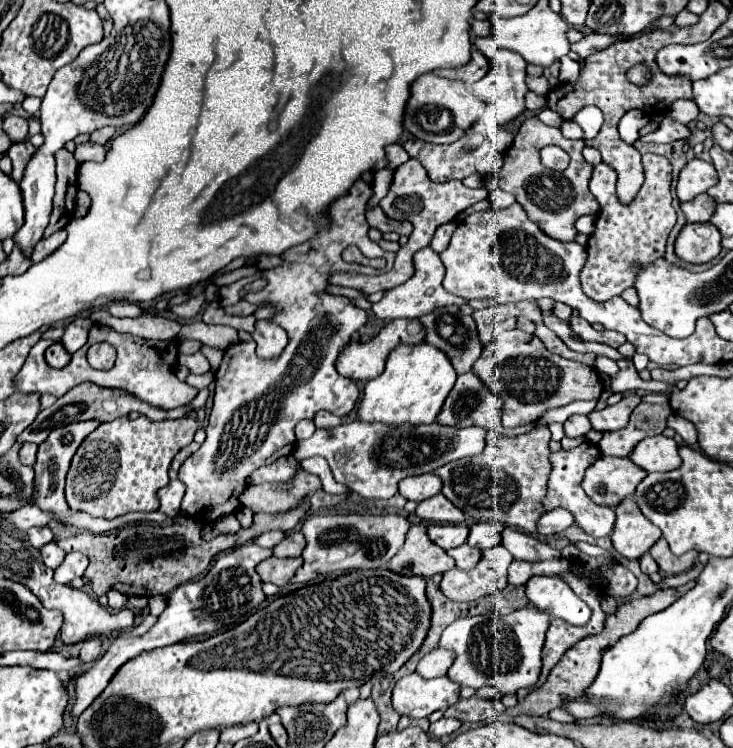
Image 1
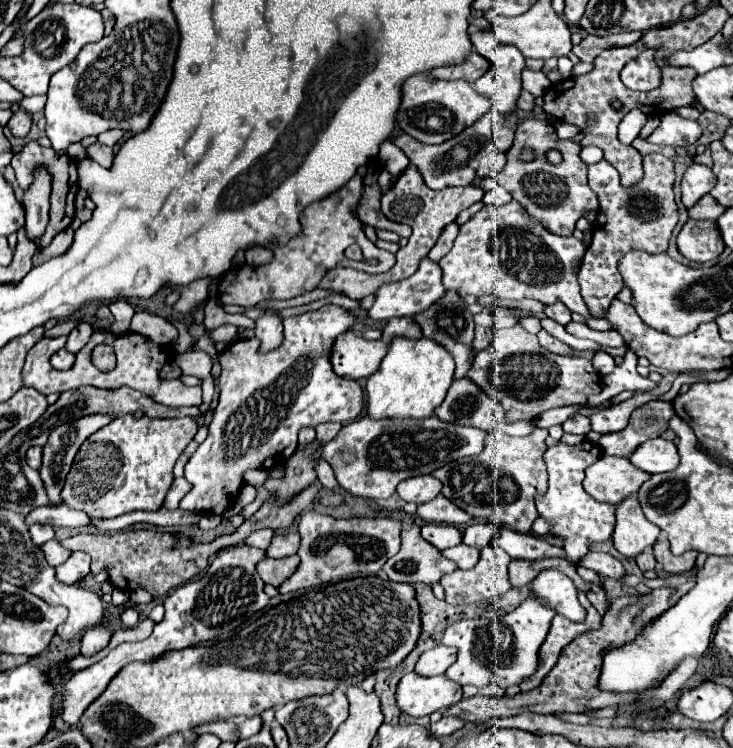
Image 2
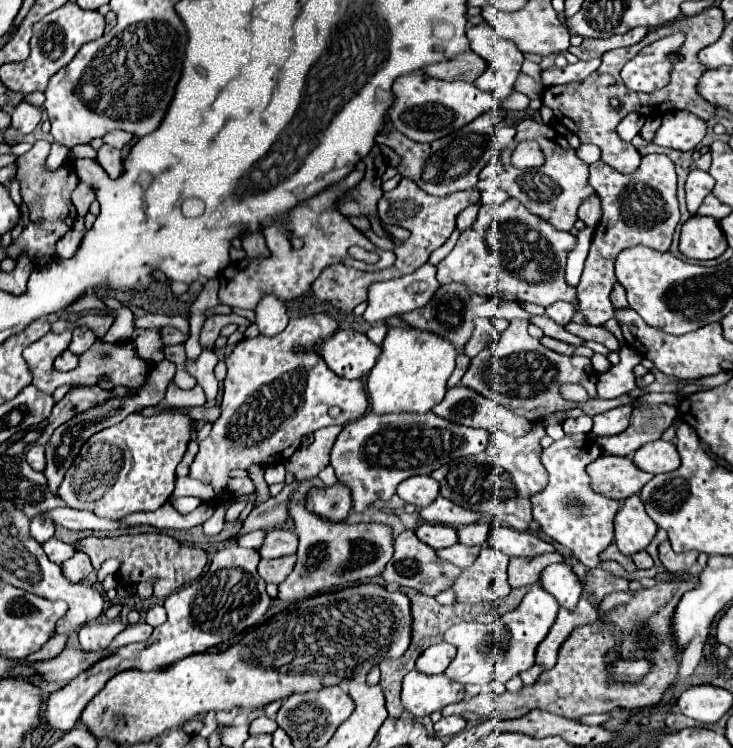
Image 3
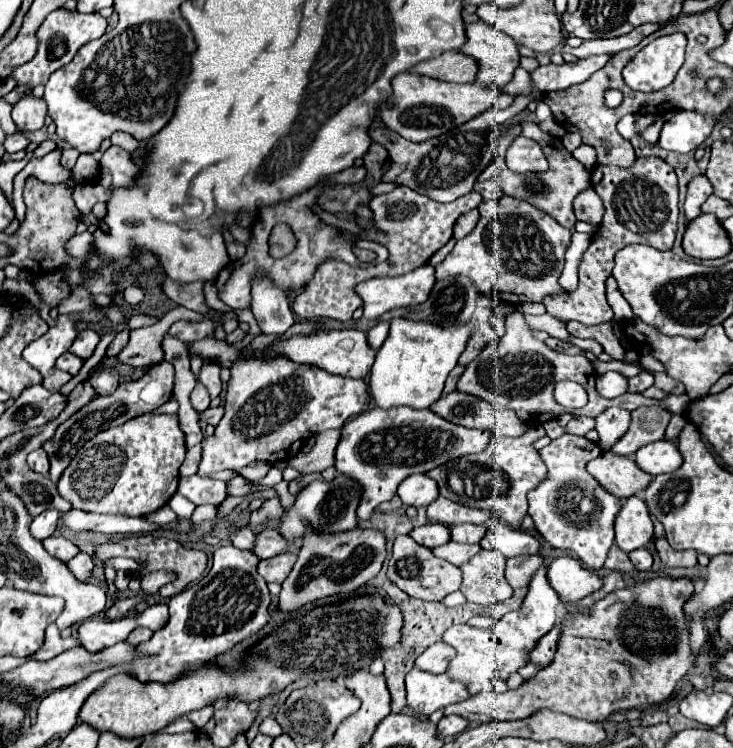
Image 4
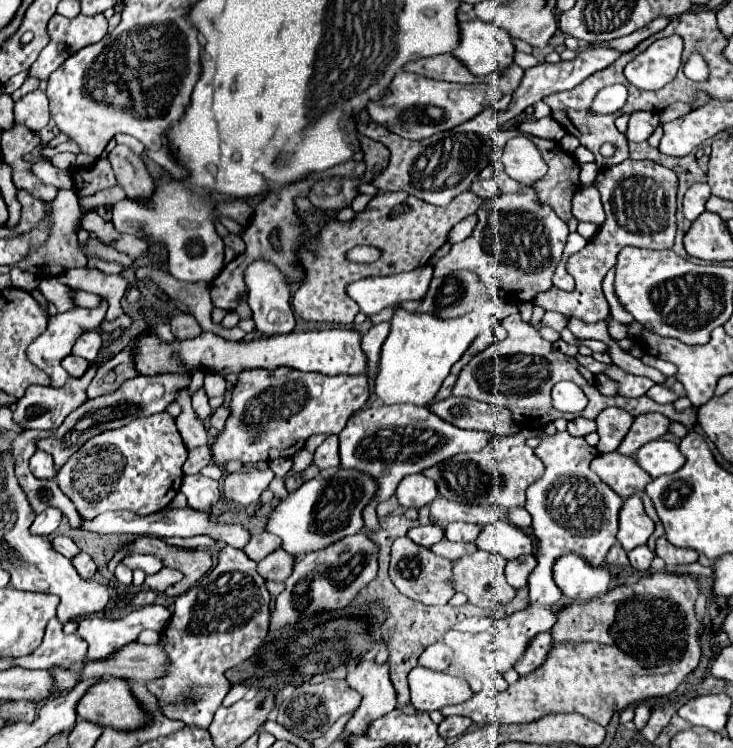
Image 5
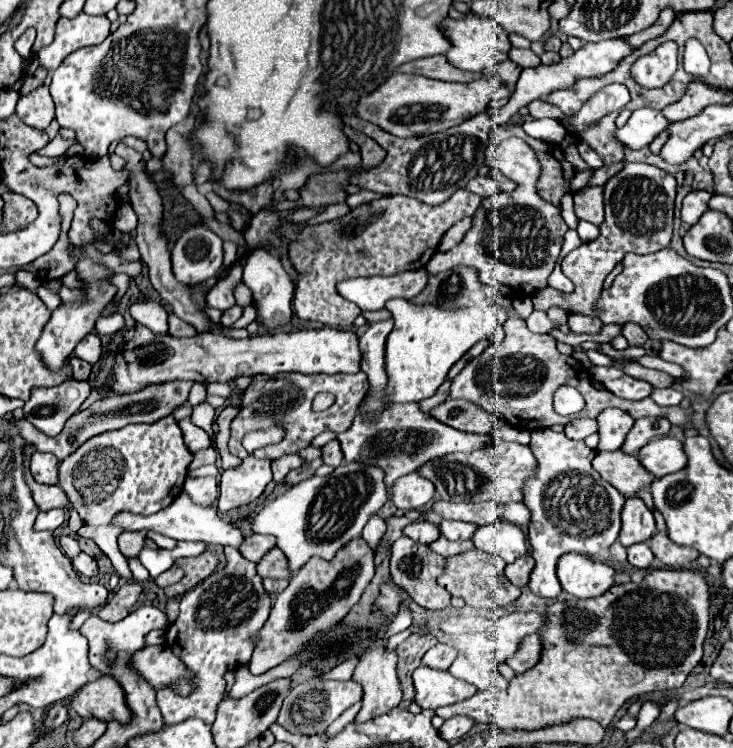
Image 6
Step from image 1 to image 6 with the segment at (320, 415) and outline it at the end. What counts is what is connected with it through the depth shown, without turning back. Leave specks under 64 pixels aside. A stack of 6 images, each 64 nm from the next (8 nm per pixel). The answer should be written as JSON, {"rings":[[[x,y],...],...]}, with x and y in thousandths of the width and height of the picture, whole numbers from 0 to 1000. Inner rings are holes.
{"rings":[[[450,588],[439,599],[439,618],[453,623],[453,626],[458,626],[458,623],[467,620],[467,615],[469,615],[469,610],[467,610],[467,602],[464,602],[464,591],[461,588]]]}

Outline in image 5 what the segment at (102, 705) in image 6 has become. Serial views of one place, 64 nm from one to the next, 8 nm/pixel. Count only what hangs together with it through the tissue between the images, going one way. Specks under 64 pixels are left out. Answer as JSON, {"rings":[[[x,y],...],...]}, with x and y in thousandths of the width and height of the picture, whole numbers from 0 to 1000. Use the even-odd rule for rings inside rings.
{"rings":[[[147,906],[147,909],[136,909],[134,914],[128,914],[117,930],[106,939],[104,944],[104,952],[106,957],[112,957],[115,963],[120,965],[128,965],[128,968],[136,968],[142,973],[156,973],[156,976],[169,976],[169,979],[177,979],[177,976],[191,976],[191,973],[199,973],[207,968],[210,957],[188,939],[188,933],[180,928],[180,920],[175,914],[175,909],[169,906]]]}

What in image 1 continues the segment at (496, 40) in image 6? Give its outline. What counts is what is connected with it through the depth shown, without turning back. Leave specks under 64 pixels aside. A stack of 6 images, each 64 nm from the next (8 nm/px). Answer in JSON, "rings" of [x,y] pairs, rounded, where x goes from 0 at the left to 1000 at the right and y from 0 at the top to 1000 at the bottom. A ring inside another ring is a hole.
{"rings":[[[674,48],[647,51],[647,56],[649,56],[652,67],[660,70],[660,72],[668,78],[671,91],[668,91],[668,96],[666,96],[658,107],[652,107],[652,110],[647,110],[647,112],[641,115],[641,123],[644,123],[652,134],[663,136],[663,139],[671,144],[671,150],[677,152],[682,168],[690,168],[693,163],[704,160],[709,152],[718,150],[718,126],[720,126],[718,88],[720,88],[720,83],[718,83],[709,72],[704,72],[704,70],[696,70],[696,67],[690,67],[690,64],[679,64]]]}

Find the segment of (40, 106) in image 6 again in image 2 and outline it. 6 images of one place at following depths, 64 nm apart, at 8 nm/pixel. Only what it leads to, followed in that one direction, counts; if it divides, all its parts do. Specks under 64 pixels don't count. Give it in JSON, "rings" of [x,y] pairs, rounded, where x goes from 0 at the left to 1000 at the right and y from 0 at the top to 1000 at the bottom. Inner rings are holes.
{"rings":[[[30,144],[22,147],[11,163],[11,171],[14,171],[16,182],[22,182],[22,184],[35,184],[35,179],[41,176],[41,168],[44,168],[44,155]]]}

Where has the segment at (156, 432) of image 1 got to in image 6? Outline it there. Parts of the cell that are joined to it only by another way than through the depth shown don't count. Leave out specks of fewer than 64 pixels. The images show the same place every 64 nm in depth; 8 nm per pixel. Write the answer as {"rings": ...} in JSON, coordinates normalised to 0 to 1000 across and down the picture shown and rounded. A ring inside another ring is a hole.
{"rings":[[[235,556],[216,561],[213,567],[175,567],[156,578],[142,578],[120,591],[115,591],[101,607],[95,607],[79,626],[79,647],[90,658],[95,674],[109,687],[117,701],[147,701],[150,693],[161,684],[183,684],[194,690],[205,690],[221,679],[226,679],[246,658],[254,639],[254,626],[262,618],[259,602],[251,596],[248,578]]]}

